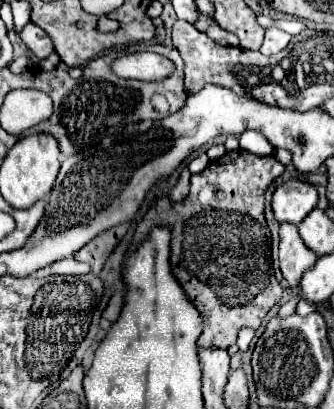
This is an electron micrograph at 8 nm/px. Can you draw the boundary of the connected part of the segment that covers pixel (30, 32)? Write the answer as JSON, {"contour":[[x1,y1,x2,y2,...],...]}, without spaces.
{"contour":[[26,23,20,31,20,39,26,43,26,47,36,55,38,61,46,59,48,55,54,53,54,45,52,39,48,37,48,33,44,29,40,29,34,23]]}

